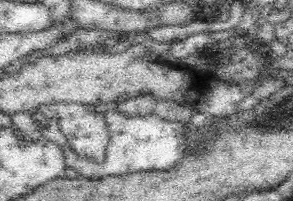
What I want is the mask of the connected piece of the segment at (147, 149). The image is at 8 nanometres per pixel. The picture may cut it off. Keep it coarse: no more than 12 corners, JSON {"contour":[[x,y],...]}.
{"contour":[[154,112],[103,114],[102,162],[78,155],[56,118],[38,125],[80,178],[170,171],[186,125]]}

